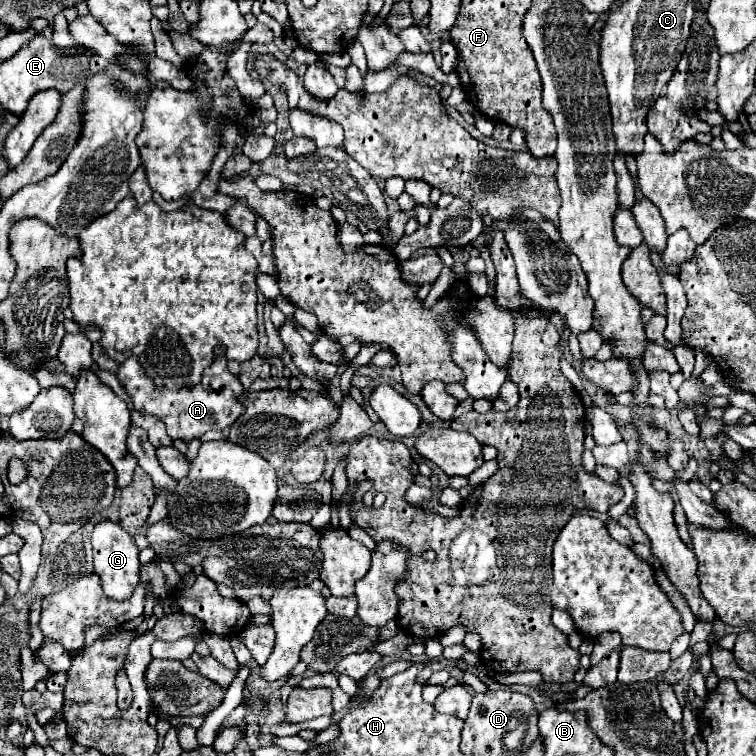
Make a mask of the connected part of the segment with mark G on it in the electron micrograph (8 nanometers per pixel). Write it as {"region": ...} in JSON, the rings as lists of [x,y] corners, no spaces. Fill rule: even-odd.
{"region":[[[104,521],[98,523],[92,531],[92,549],[94,549],[94,573],[100,577],[102,591],[112,601],[126,601],[132,597],[136,587],[140,585],[140,561],[138,547],[118,523]]]}

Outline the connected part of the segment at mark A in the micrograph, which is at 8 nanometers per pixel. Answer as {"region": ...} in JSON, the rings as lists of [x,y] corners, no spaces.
{"region":[[[224,355],[214,357],[212,365],[208,367],[208,371],[204,371],[202,381],[198,385],[180,387],[178,391],[154,385],[154,381],[146,375],[136,357],[128,357],[124,363],[120,363],[116,375],[126,395],[134,403],[134,409],[142,415],[152,415],[160,419],[166,425],[166,431],[172,439],[184,439],[188,443],[210,429],[222,431],[226,427],[232,427],[232,423],[236,423],[236,419],[244,413],[244,403],[240,401],[240,395],[244,395],[244,387],[228,371]]]}

